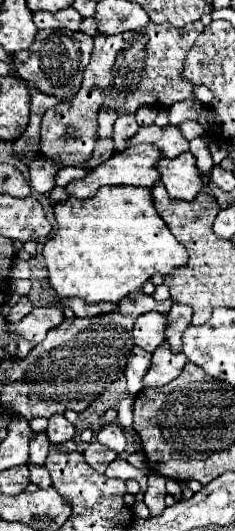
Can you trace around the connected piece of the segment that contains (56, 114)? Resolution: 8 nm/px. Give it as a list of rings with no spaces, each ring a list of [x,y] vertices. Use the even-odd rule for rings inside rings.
[[[149,22],[141,30],[129,30],[113,36],[95,36],[91,62],[85,68],[81,90],[71,102],[61,102],[49,108],[41,118],[41,150],[59,168],[79,166],[87,162],[97,144],[97,118],[101,108],[123,114],[135,114],[141,106],[171,106],[181,100],[193,100],[195,86],[181,76],[185,56],[203,32],[201,22],[175,28],[169,24]],[[65,126],[77,130],[77,138],[63,138]]]

